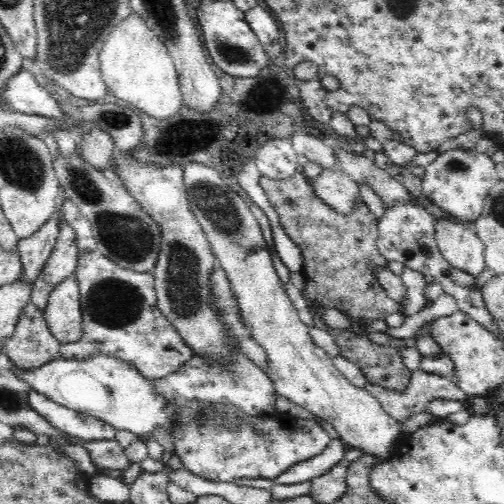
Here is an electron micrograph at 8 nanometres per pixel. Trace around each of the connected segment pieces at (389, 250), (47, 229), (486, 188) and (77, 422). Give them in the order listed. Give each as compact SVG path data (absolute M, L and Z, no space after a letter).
M412 199L410 202L407 200L406 202L392 202L390 206L384 204L384 214L382 214L382 218L378 218L377 222L377 246L380 254L383 254L390 261L401 262L412 270L434 277L435 281L443 286L444 292L455 298L460 310L476 319L476 322L495 329L483 294L476 287L476 276L467 270L460 270L452 266L443 257L435 239L435 226L436 217Z
M54 213L44 226L40 227L32 236L19 239L17 249L23 262L23 276L21 280L27 280L34 284L34 280L44 268L45 262L50 258L54 250L59 232L60 220L58 214Z
M458 148L439 153L438 158L424 168L422 180L422 190L427 198L453 219L472 225L472 222L482 214L483 200L501 179L491 156L480 153L475 148L468 150Z
M32 388L26 402L46 422L80 443L112 440L118 437L118 430L109 423L53 402Z

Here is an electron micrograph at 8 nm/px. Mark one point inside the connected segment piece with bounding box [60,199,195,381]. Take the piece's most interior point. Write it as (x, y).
(121, 319)

